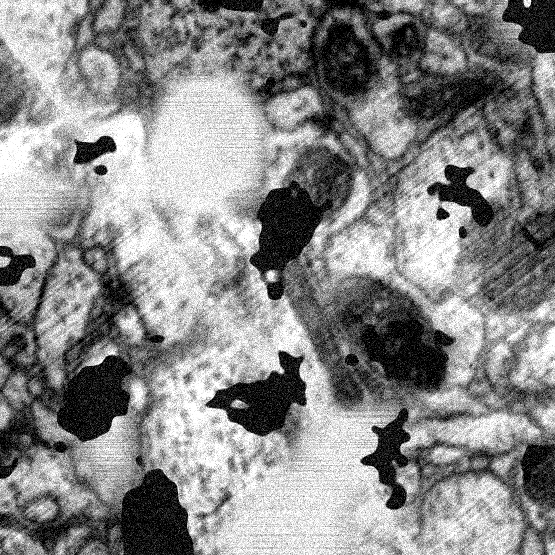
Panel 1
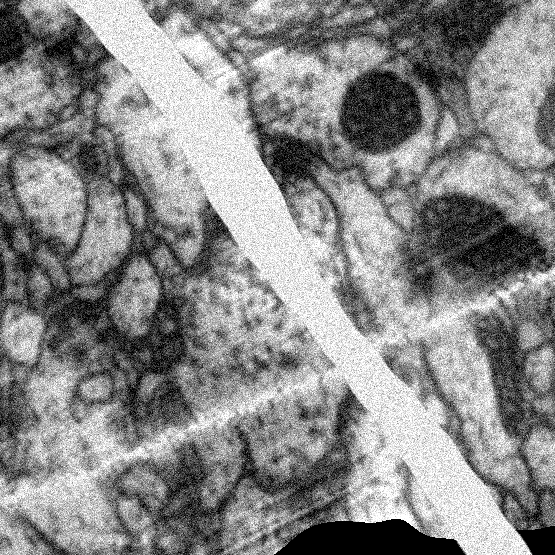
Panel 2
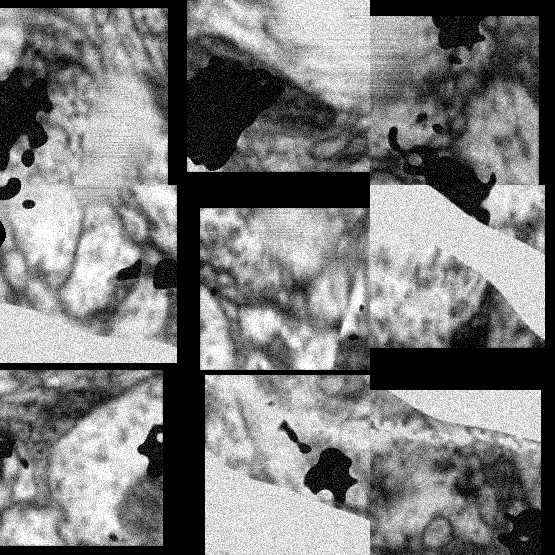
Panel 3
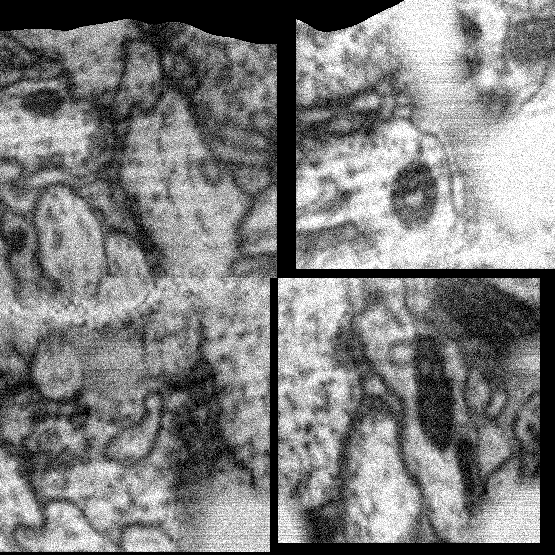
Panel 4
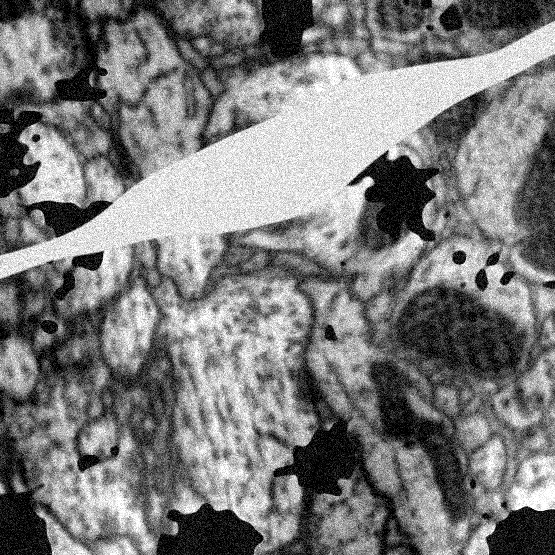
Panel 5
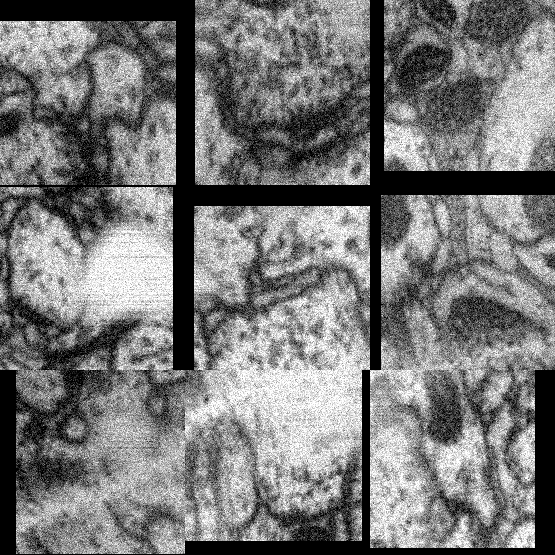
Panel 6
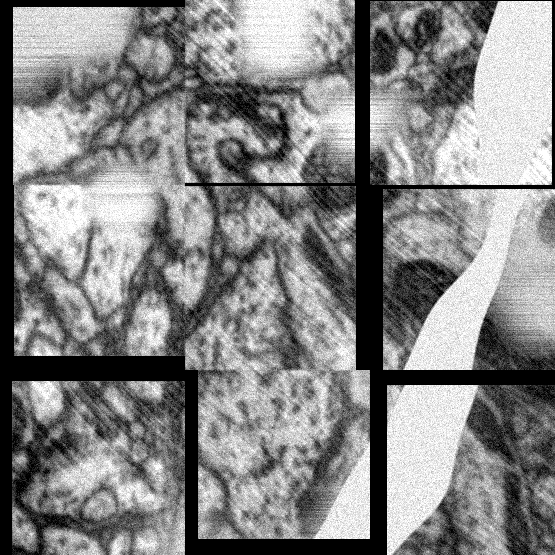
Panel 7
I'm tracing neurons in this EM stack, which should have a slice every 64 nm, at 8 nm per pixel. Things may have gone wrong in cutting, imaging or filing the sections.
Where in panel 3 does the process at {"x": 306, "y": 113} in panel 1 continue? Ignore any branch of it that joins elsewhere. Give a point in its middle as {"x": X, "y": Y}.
{"x": 330, "y": 299}

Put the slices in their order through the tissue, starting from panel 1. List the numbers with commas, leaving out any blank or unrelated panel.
1, 7, 3, 2, 5, 4, 6

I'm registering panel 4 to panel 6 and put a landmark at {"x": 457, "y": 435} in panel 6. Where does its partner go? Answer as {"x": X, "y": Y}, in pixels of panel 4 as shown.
{"x": 447, "y": 443}

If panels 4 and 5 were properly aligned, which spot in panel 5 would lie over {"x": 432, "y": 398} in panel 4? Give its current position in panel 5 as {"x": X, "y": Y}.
{"x": 396, "y": 417}

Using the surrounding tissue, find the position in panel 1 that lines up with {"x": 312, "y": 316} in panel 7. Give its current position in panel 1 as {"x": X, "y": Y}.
{"x": 273, "y": 337}

